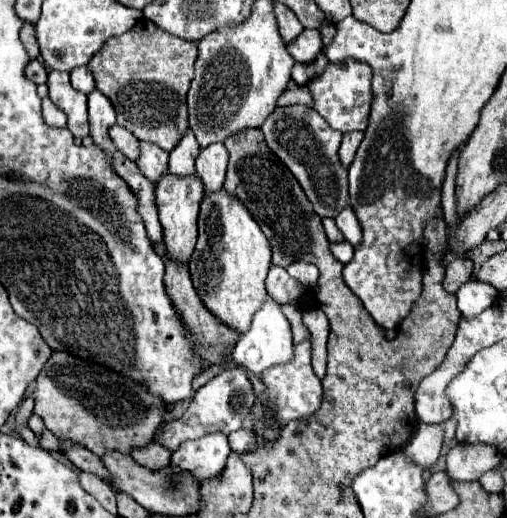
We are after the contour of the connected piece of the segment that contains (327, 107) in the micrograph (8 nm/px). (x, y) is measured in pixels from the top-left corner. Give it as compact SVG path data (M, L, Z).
M347 58L345 62L327 64L327 68L309 82L309 92L313 94L313 108L329 122L333 130L339 132L353 132L353 130L365 130L369 122L369 110L371 110L371 78L373 70L365 62L357 62L353 58Z

